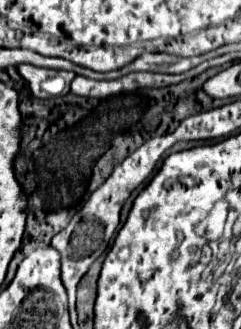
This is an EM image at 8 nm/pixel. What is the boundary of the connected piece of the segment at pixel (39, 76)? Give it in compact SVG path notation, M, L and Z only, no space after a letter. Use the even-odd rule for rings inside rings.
M22 63L20 67L18 67L18 73L28 81L28 87L30 87L30 91L32 91L32 95L34 97L38 97L38 91L40 91L40 83L46 79L46 77L52 77L52 75L62 75L64 79L66 79L66 83L70 83L72 81L72 77L76 75L76 73L72 73L72 71L54 71L54 69L42 69L42 67L34 67L34 65L26 65L26 63Z

